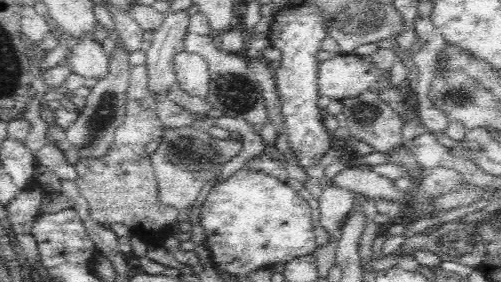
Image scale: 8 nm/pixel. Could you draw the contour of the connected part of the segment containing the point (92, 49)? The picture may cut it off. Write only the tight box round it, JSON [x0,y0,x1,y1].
[65,32,108,78]

